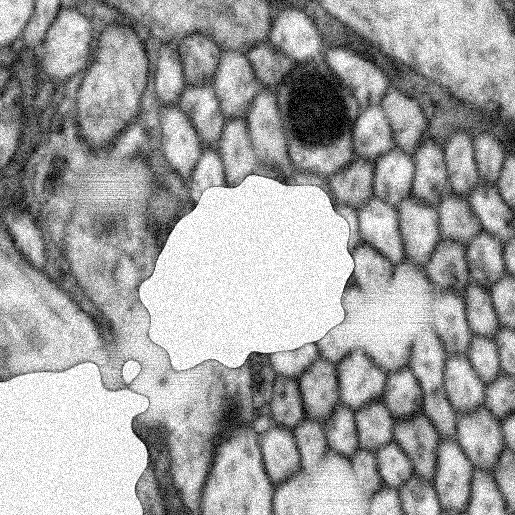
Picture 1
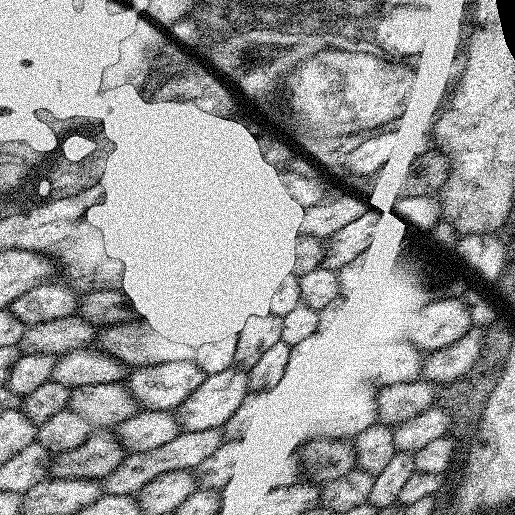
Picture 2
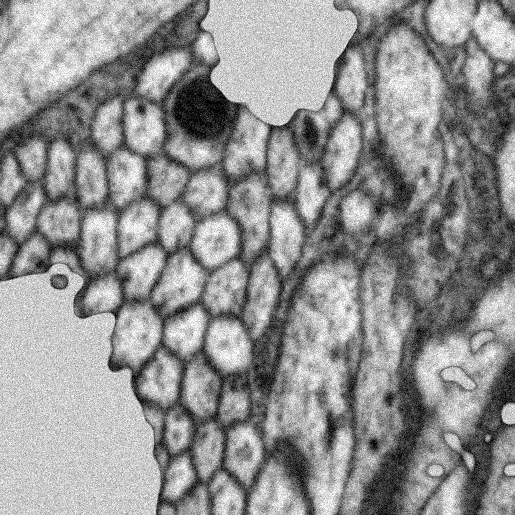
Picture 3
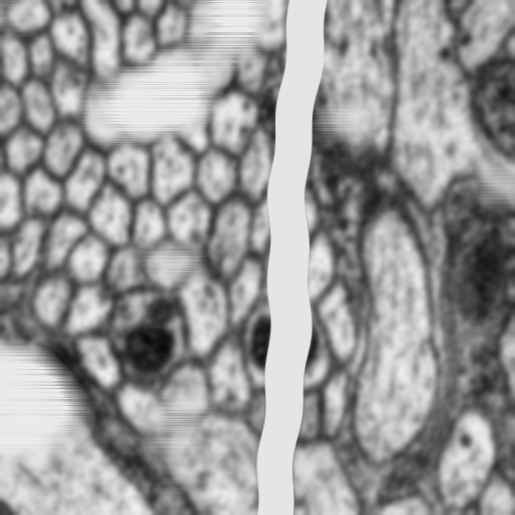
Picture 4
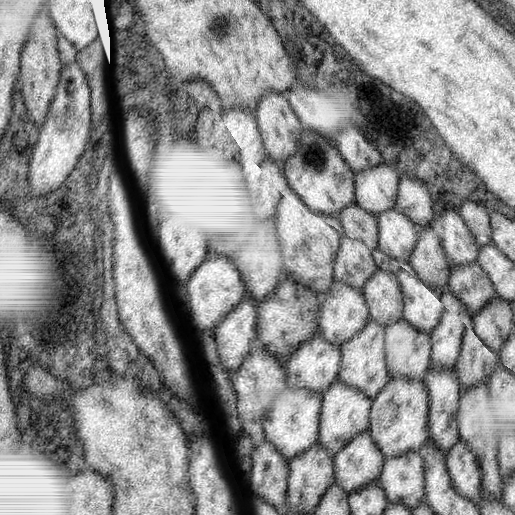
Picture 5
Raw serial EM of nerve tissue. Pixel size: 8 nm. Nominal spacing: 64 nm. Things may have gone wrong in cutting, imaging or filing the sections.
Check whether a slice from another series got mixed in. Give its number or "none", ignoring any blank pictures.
none

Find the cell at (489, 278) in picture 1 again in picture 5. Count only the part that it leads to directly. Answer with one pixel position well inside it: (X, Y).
(493, 322)

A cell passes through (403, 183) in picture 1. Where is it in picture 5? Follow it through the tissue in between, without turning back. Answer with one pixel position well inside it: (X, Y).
(397, 234)

